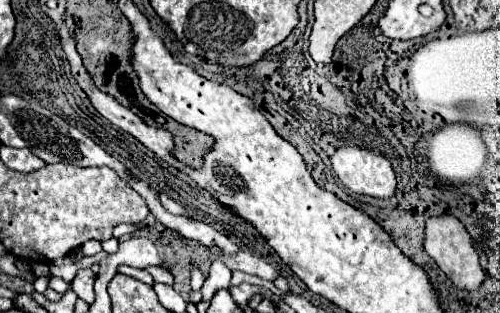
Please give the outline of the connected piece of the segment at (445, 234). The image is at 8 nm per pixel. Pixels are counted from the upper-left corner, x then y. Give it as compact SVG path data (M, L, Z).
M452 215L432 217L426 223L426 239L424 239L426 253L438 263L438 267L446 273L446 277L464 291L476 291L484 283L484 271L480 265L478 251L472 245L472 237L466 227Z

